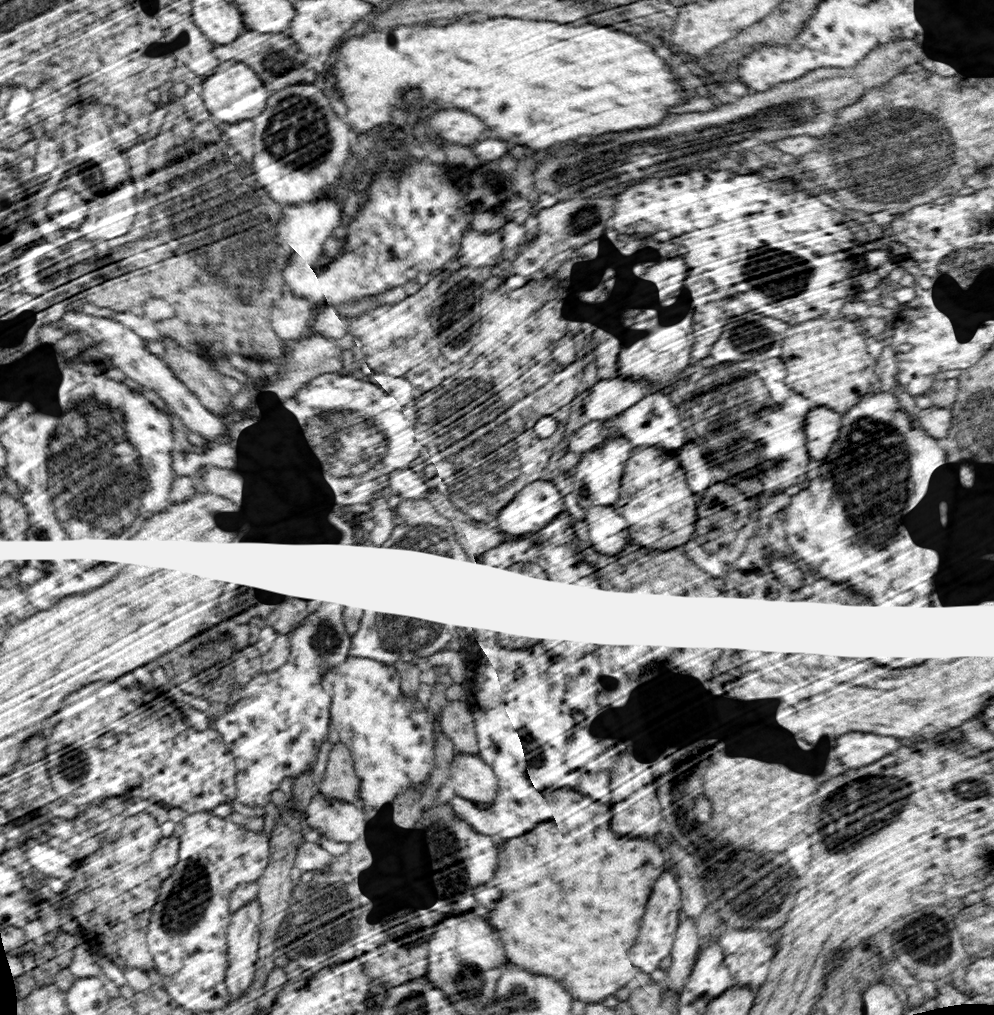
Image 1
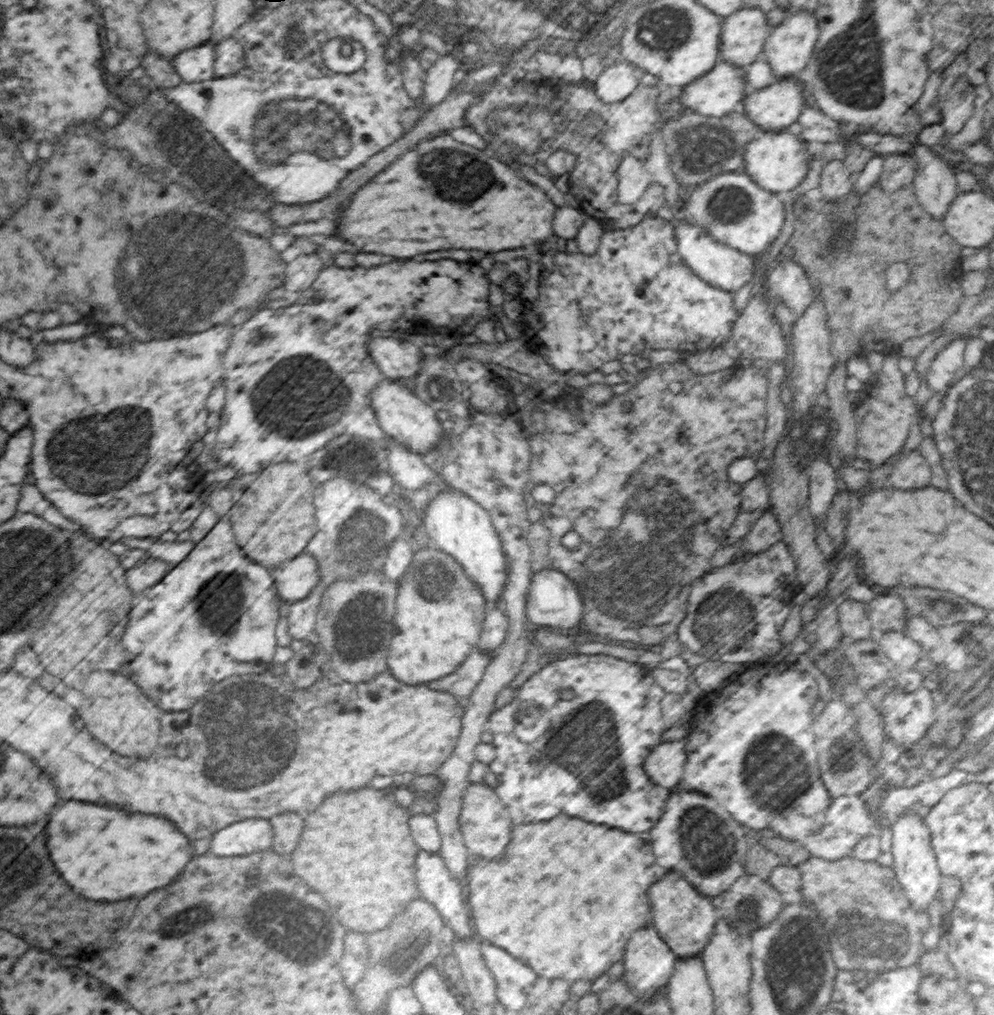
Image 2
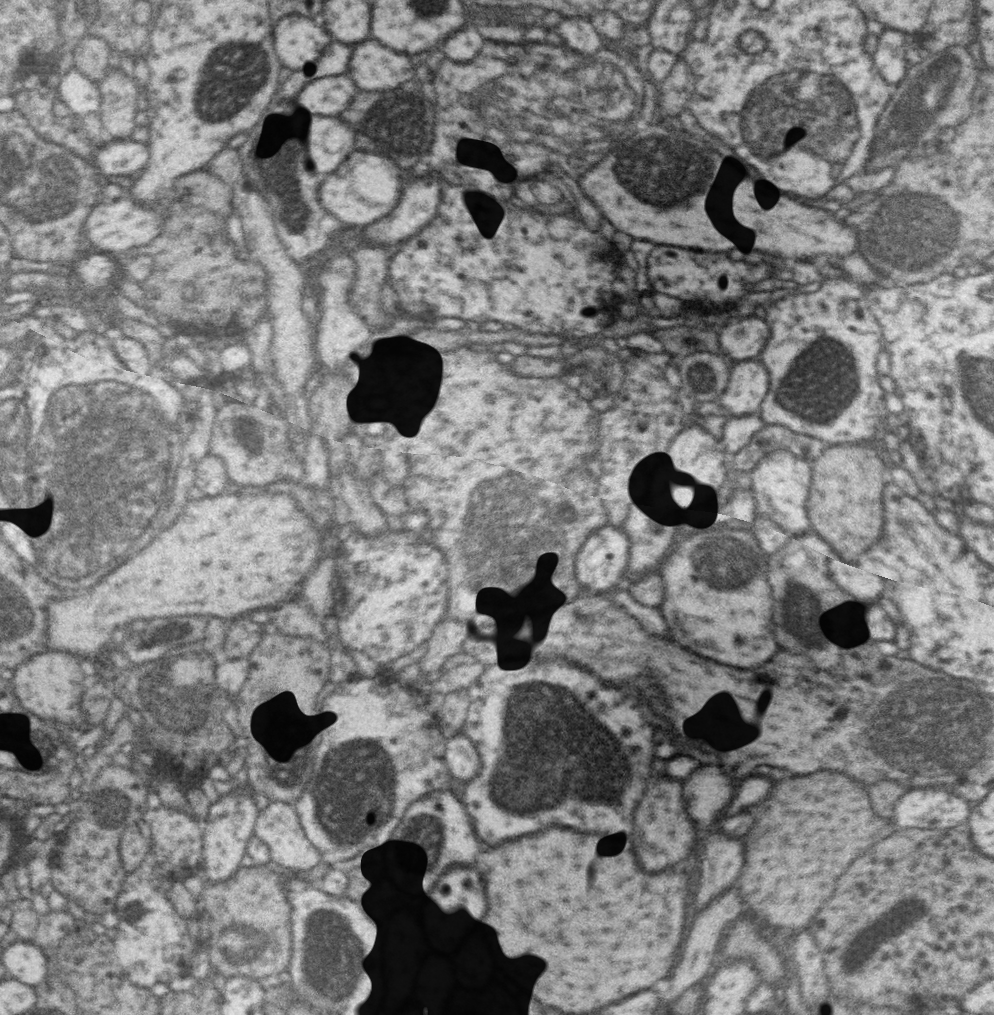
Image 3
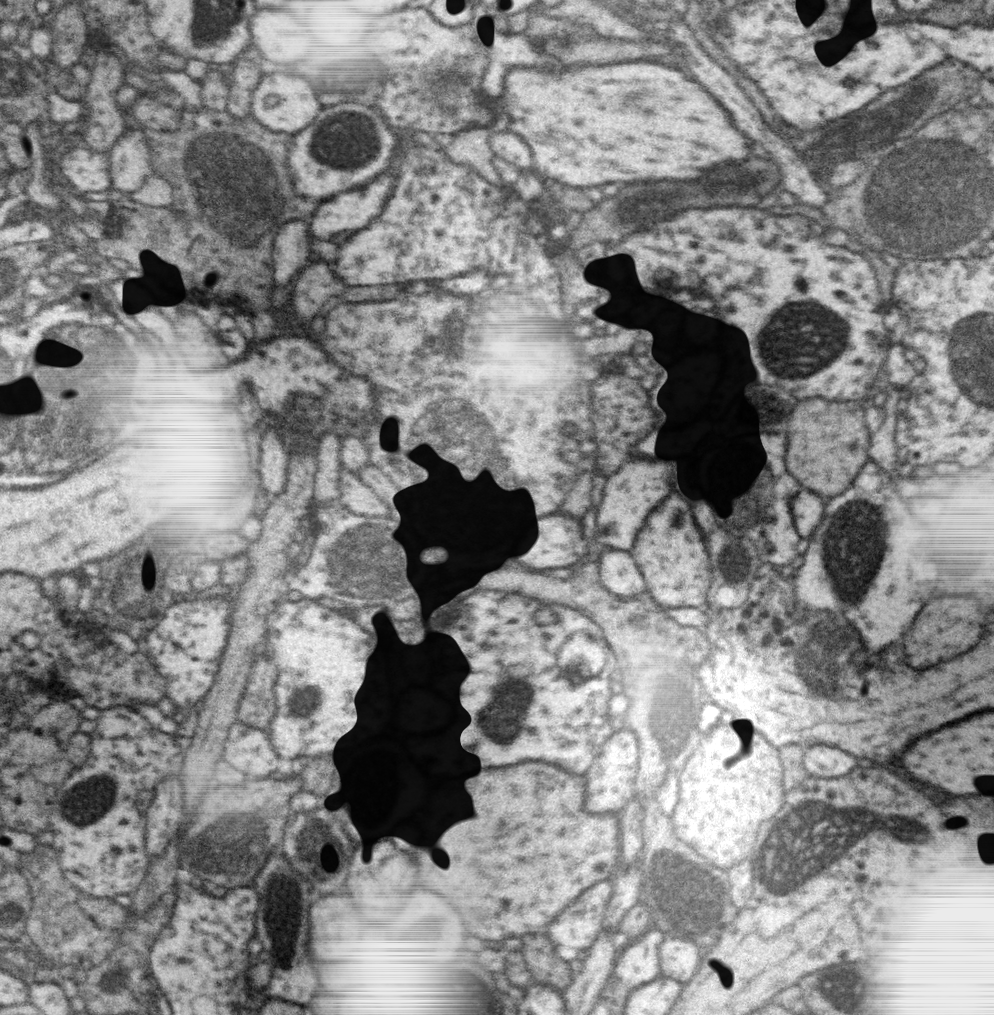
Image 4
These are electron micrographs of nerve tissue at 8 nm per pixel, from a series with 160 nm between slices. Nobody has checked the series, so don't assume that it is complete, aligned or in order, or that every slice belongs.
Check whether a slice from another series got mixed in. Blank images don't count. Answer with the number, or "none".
none

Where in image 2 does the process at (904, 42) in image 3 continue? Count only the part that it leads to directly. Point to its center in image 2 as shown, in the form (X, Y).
(195, 63)

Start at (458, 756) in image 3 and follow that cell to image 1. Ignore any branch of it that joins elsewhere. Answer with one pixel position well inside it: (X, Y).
(469, 777)

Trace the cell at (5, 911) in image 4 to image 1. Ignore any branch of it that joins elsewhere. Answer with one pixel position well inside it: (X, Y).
(120, 1014)

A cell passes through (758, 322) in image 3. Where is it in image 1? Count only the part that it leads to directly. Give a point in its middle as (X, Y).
(661, 281)

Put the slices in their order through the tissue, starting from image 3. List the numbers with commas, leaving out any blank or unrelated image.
3, 2, 4, 1

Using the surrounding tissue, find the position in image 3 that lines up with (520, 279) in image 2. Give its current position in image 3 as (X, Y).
(605, 255)

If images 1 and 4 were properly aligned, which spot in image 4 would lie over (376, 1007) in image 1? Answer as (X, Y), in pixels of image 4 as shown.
(281, 927)

